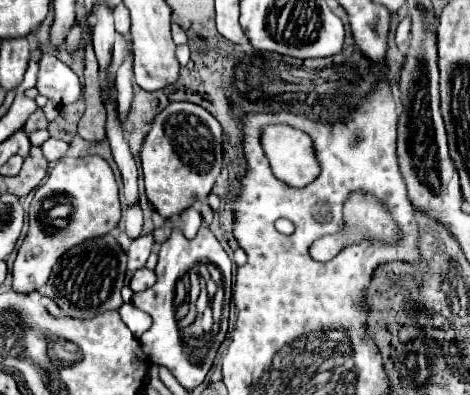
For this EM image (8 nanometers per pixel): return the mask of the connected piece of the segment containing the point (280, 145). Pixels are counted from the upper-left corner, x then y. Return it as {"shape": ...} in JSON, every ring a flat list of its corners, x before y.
{"shape":[[268,126,262,146,274,174,290,186,306,186,320,172,310,136,292,126]]}

